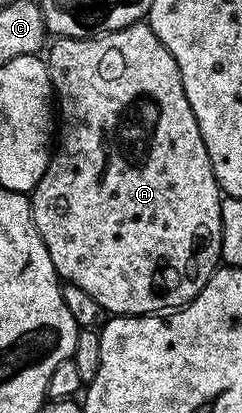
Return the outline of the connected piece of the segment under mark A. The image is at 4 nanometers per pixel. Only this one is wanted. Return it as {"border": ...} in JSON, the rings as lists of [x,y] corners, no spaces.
{"border":[[[144,21],[110,34],[96,34],[94,38],[57,36],[48,43],[48,50],[49,79],[53,85],[55,106],[59,111],[59,137],[56,139],[48,168],[31,192],[31,205],[35,228],[39,236],[43,236],[43,244],[47,244],[47,252],[51,252],[51,264],[55,264],[58,278],[95,296],[102,308],[113,316],[155,314],[184,306],[205,287],[213,271],[218,269],[221,257],[223,195],[221,185],[215,180],[211,156],[207,156],[207,144],[203,144],[195,112],[191,112],[191,104],[187,104],[187,92],[183,92],[183,80],[179,76],[179,64],[175,64],[175,56],[171,56],[171,52],[163,48],[159,36],[155,36],[153,29]]]}

